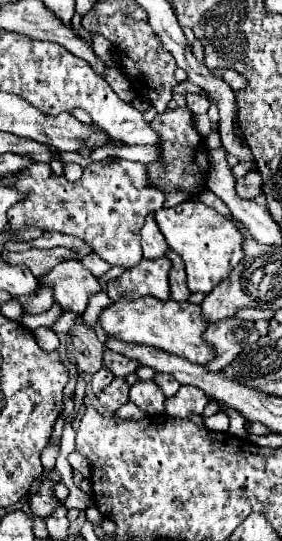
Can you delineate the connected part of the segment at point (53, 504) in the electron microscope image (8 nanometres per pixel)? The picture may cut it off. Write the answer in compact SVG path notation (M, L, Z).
M57 469L49 471L49 473L43 473L41 475L41 485L37 487L35 493L29 493L29 505L31 505L31 511L33 515L41 517L41 519L47 519L49 515L55 513L55 509L59 507L57 503L57 497L53 493L53 485L57 485L61 481L61 475Z

